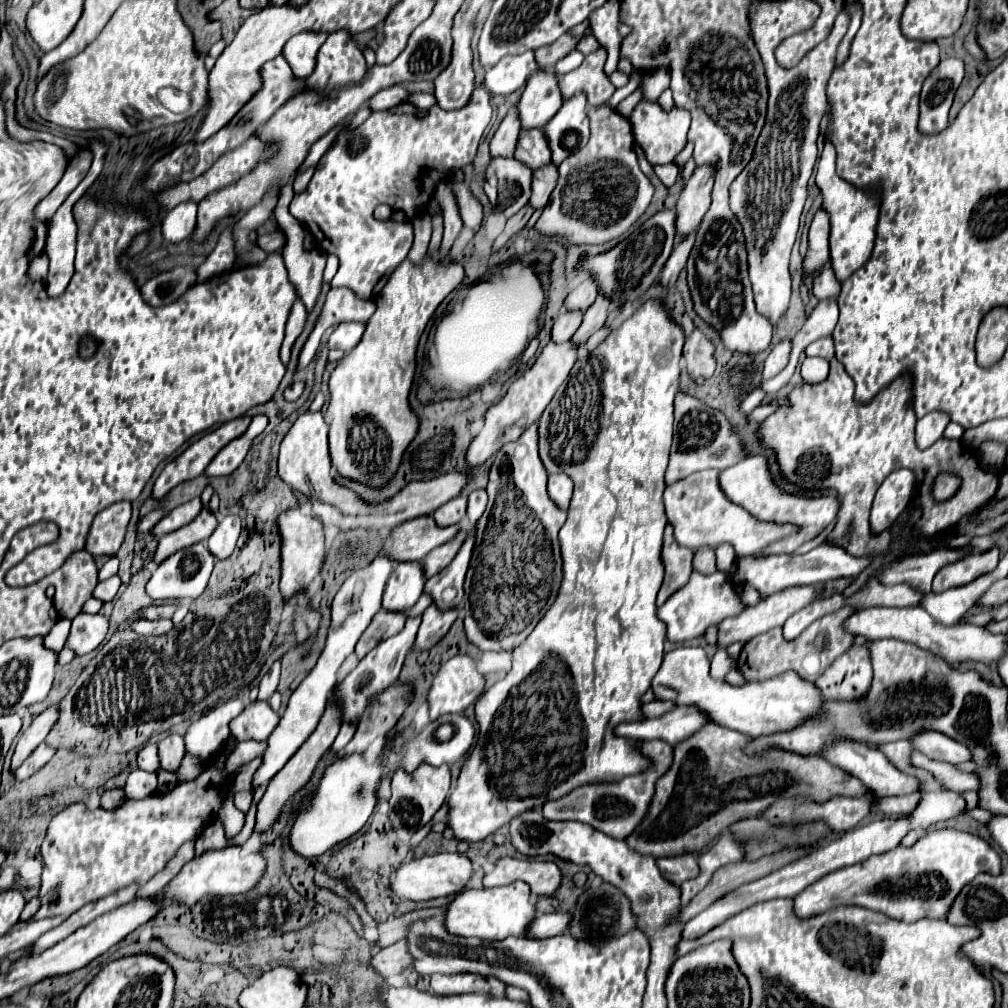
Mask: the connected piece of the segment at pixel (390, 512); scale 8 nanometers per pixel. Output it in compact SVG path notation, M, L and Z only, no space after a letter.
M302 413L286 437L280 443L280 457L278 457L278 475L296 491L306 495L310 511L308 515L322 519L324 525L334 525L340 531L350 529L368 529L368 531L390 531L392 527L420 517L432 515L440 505L450 501L452 497L460 495L466 485L466 475L440 475L432 481L412 481L402 491L398 491L392 499L384 503L368 503L358 497L358 493L350 491L348 487L340 485L334 479L332 463L330 463L330 449L328 449L328 425L322 413Z

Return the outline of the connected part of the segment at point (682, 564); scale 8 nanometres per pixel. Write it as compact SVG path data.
M668 523L664 533L664 547L662 547L662 561L666 567L664 583L658 593L658 607L672 595L676 589L680 589L684 583L688 583L692 571L694 571L694 551L688 547L680 547L674 539L674 529Z

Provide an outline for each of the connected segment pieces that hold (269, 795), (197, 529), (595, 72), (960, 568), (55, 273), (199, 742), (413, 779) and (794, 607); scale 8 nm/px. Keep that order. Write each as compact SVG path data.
M332 703L326 705L326 711L318 723L318 727L314 729L314 733L302 743L302 747L288 759L288 763L272 777L264 797L258 801L258 813L256 813L256 825L254 825L254 833L264 833L268 829L272 829L272 825L278 821L282 807L290 801L290 797L300 791L314 775L314 769L318 765L318 761L324 757L324 753L328 753L332 741L336 739L340 729L340 711L336 711L336 707L332 707Z
M204 507L194 521L190 521L188 525L160 537L158 549L154 555L154 563L156 565L162 563L168 555L172 555L172 551L180 551L180 547L188 547L192 543L208 539L208 535L212 535L216 525L218 525L216 515L208 507Z
M598 47L596 51L584 57L584 63L578 69L560 75L558 85L562 91L562 99L566 101L578 93L584 93L588 97L588 105L598 107L608 97L612 97L616 87L604 75L604 61L606 61L606 49Z
M990 549L984 553L972 553L966 559L960 559L952 565L946 565L936 573L936 579L932 581L932 591L942 593L946 589L966 585L966 583L974 581L976 577L990 573L998 565L998 559L1000 559L1000 551Z
M92 141L88 145L92 151L94 151L94 161L92 161L92 167L90 171L86 173L86 177L80 181L80 185L68 195L68 199L60 205L60 209L54 213L50 225L48 225L48 239L46 239L46 255L50 259L50 273L48 273L48 279L46 279L46 291L50 297L60 297L64 293L64 289L68 287L70 279L72 279L72 273L74 273L74 255L76 255L76 221L72 217L72 207L74 203L84 195L84 191L92 185L92 181L100 175L102 171L102 165L104 165L104 155L106 155L106 147L104 143L100 141Z
M230 699L228 703L212 709L210 713L206 713L198 721L194 721L184 735L186 753L200 757L204 761L214 759L222 751L222 747L230 735L228 723L236 715L240 715L242 709L244 709L244 703L240 699Z
M420 763L412 773L404 769L396 769L392 777L392 797L390 797L390 821L394 829L418 829L426 825L432 815L446 801L446 793L450 787L450 769L448 767L432 767L428 763Z
M810 585L788 587L788 589L782 589L782 591L766 597L762 603L744 609L736 617L724 619L724 623L720 623L720 627L718 627L718 643L720 643L720 647L728 647L728 645L732 645L736 641L746 643L748 639L752 639L752 637L756 637L760 633L766 633L766 631L770 631L774 627L782 627L790 615L794 615L796 611L800 611L806 605L810 605L812 601L816 601L822 593L824 593L824 585L816 585L816 587L810 587Z

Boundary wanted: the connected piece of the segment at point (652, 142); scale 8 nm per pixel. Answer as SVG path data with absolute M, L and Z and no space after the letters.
M644 101L644 105L636 105L632 115L630 115L630 123L632 123L632 133L636 143L646 151L648 161L652 165L656 163L672 163L674 157L684 149L686 145L686 133L690 127L690 115L684 109L674 107L672 111L662 111L658 103L654 101Z

